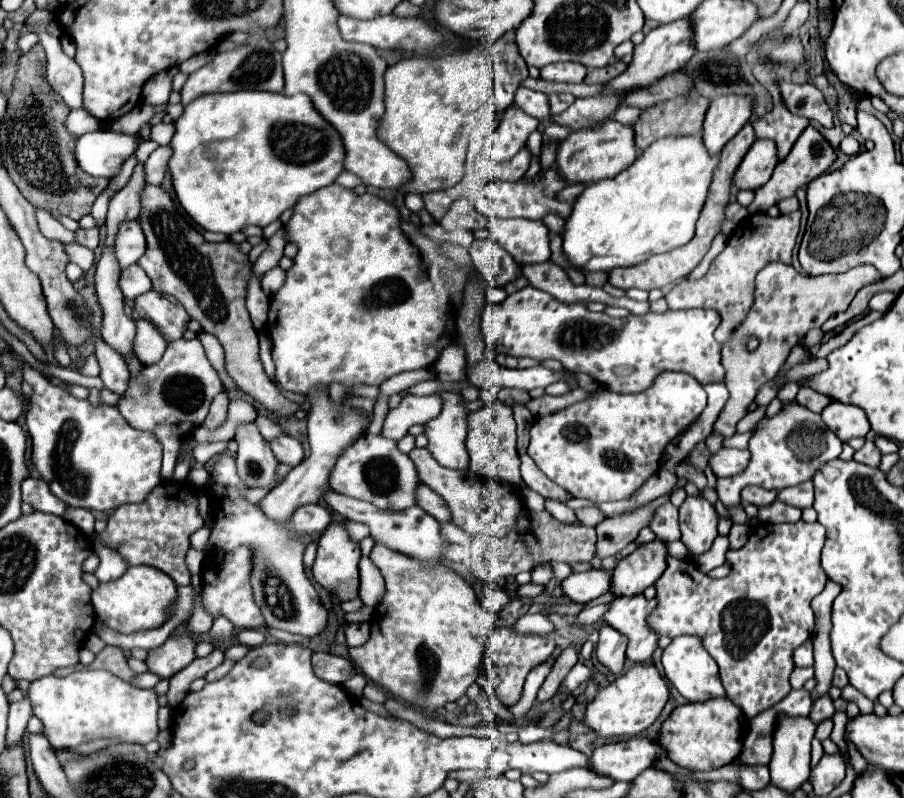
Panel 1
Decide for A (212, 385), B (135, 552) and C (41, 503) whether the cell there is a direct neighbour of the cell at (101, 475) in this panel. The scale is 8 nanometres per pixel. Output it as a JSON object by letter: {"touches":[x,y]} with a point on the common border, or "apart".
{"A":{"touches":[161,452]},"B":{"touches":[135,502]},"C":{"touches":[53,493]}}

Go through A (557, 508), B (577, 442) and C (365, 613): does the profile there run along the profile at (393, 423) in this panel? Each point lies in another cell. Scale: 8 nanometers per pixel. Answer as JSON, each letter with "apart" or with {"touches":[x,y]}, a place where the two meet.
{"A":"apart","B":"apart","C":"apart"}

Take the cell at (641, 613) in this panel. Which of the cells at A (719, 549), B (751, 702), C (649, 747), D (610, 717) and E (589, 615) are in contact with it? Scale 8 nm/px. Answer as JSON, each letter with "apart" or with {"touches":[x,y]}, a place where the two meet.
{"A":"apart","B":{"touches":[651,616]},"C":"apart","D":{"touches":[642,664]},"E":{"touches":[605,613]}}

